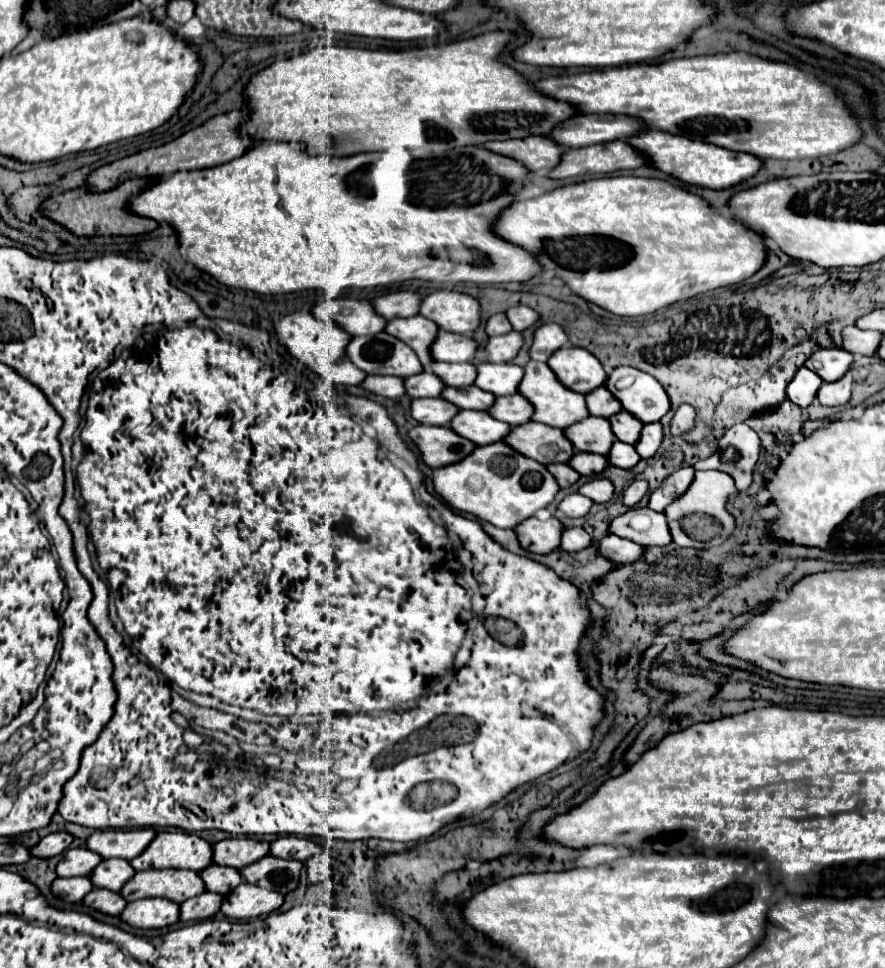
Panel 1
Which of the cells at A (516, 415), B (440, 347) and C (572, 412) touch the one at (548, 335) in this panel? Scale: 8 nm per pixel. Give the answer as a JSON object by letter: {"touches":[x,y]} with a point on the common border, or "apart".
{"A":"apart","B":"apart","C":{"touches":[538,361]}}

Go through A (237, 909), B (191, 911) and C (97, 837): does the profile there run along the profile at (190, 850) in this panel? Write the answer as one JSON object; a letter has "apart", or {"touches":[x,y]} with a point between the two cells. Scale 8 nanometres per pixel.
{"A":"apart","B":"apart","C":{"touches":[144,848]}}

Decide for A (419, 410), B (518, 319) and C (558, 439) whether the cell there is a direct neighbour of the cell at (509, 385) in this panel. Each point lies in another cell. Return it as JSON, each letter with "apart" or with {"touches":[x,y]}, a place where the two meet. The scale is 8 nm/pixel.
{"A":"apart","B":"apart","C":"apart"}

